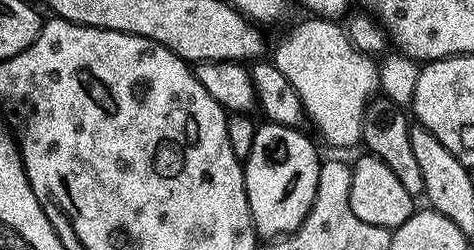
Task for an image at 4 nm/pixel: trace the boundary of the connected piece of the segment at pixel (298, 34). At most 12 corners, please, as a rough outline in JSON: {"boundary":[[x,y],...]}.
{"boundary":[[306,17],[271,62],[333,146],[361,142],[377,62]]}

